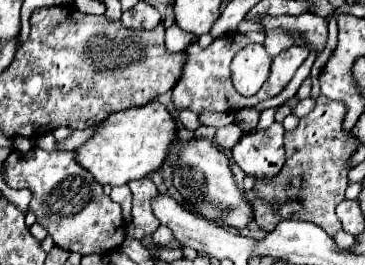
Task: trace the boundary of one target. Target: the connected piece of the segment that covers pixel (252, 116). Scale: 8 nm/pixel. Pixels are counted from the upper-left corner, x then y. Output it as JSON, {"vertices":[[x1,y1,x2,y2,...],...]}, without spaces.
{"vertices":[[245,109,245,111,239,111,235,113,235,119,241,121,243,125,243,131,247,131,249,127,255,127,257,121,259,121,259,111,251,111,251,109]]}

